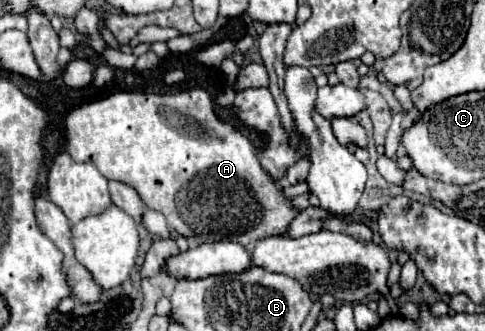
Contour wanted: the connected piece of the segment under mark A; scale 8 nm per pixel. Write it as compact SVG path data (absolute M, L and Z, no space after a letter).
M200 87L176 95L120 91L106 99L76 107L66 115L65 151L76 163L90 161L104 177L134 187L146 207L160 211L168 227L184 237L198 237L206 243L236 241L250 247L258 239L284 233L296 217L282 189L260 167L254 145L240 131L214 115L212 99Z

